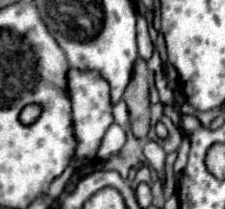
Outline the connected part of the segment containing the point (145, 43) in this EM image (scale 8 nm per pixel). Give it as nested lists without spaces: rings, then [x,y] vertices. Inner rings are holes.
[[[138,17],[138,53],[144,61],[148,61],[154,53],[154,43],[150,39],[150,33],[148,33],[148,23],[144,17]]]

